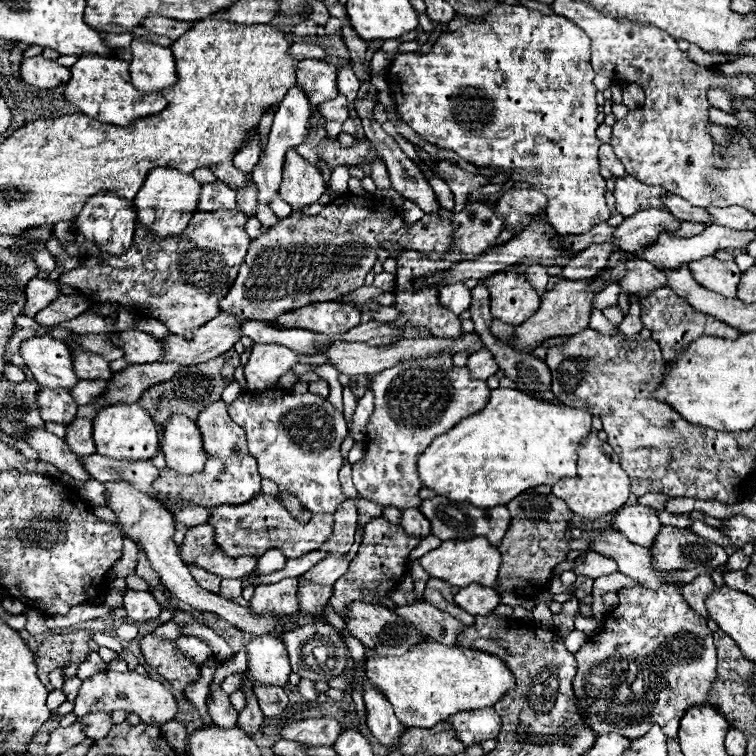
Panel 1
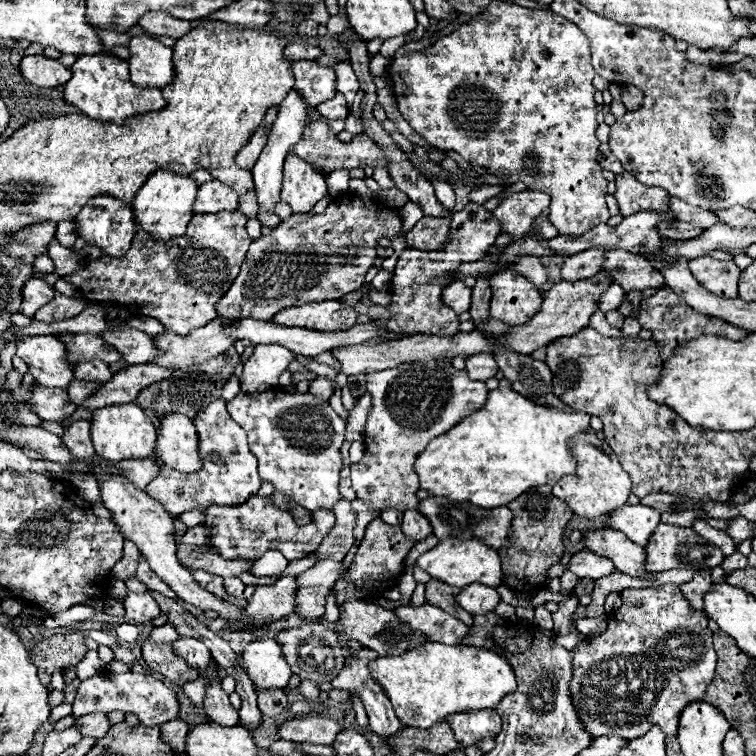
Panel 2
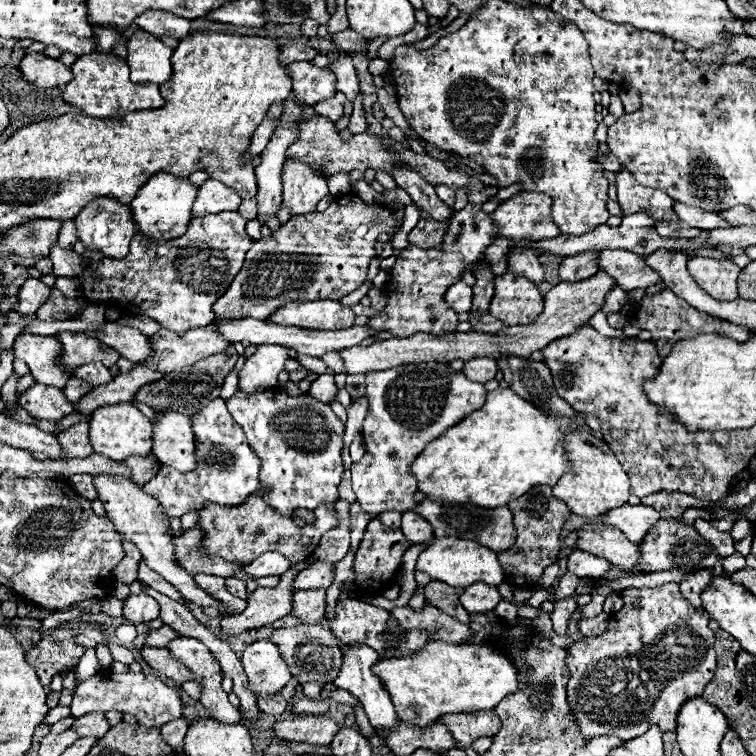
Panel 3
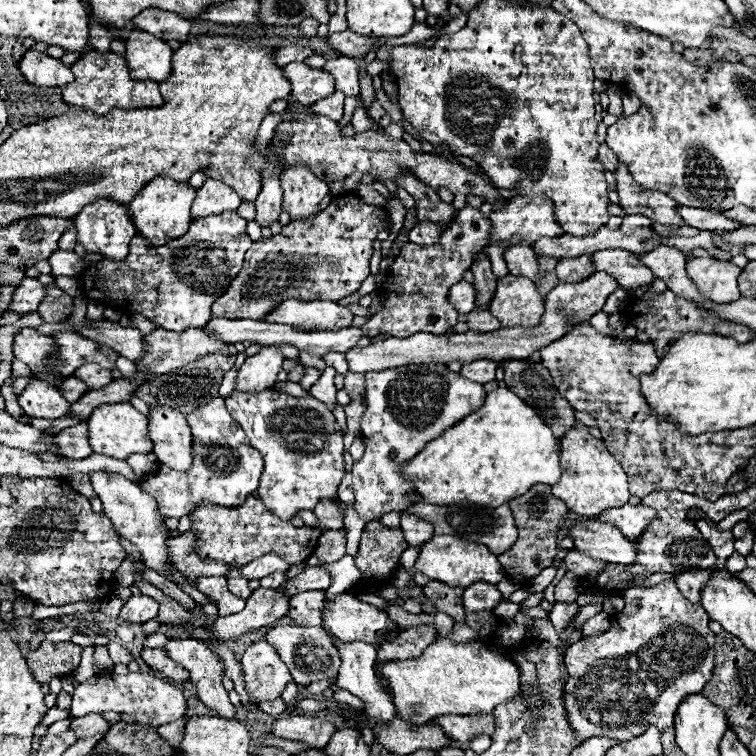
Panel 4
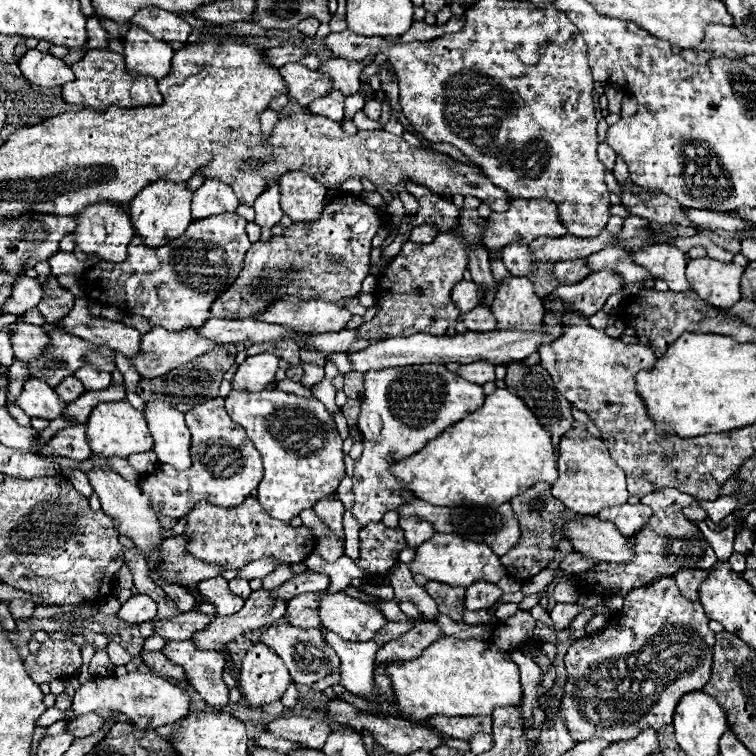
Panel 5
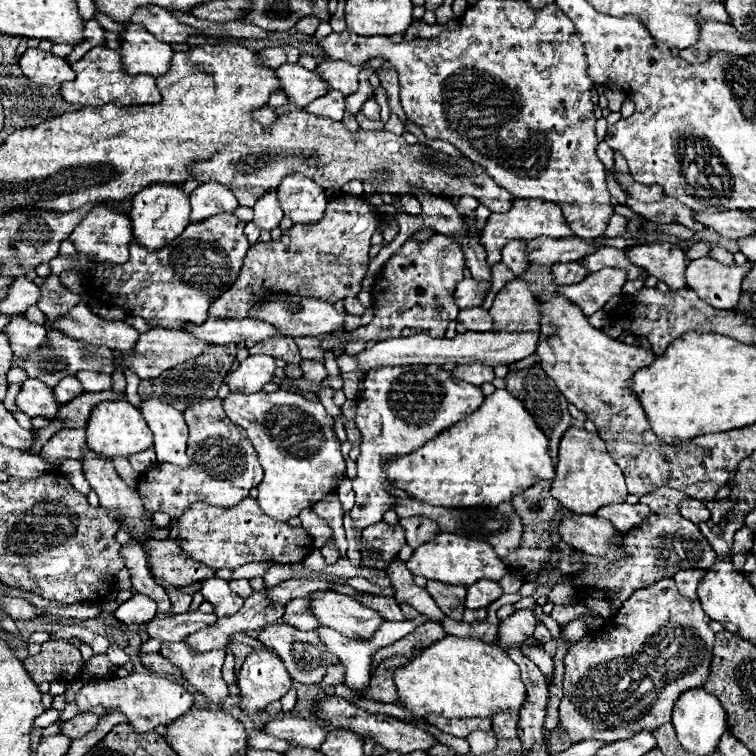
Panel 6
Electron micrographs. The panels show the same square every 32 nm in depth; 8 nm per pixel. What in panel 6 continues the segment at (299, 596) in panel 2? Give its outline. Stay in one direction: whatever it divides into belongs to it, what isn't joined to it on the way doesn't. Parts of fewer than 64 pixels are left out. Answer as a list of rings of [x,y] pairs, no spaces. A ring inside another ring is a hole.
[[[300,598],[300,600],[292,600],[288,606],[286,606],[286,614],[284,614],[284,622],[294,626],[294,628],[300,628],[304,632],[308,630],[314,630],[320,626],[320,622],[314,618],[314,614],[310,612],[310,600],[308,598]]]

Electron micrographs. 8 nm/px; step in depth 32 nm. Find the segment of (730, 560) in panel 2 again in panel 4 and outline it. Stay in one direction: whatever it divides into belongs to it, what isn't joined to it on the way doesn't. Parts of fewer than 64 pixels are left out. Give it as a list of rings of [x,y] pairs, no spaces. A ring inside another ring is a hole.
[[[734,552],[730,556],[730,558],[728,558],[728,560],[726,561],[725,566],[731,574],[735,574],[737,572],[742,571],[743,569],[747,567],[746,558],[742,556],[741,554]]]

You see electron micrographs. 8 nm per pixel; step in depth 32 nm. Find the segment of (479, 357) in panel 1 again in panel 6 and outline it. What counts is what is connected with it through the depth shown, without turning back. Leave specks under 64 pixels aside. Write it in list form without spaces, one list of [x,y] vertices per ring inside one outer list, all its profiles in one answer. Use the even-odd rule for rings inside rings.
[[[478,362],[476,364],[458,364],[452,370],[452,376],[456,376],[458,380],[464,380],[464,382],[482,386],[482,384],[494,380],[494,370],[490,366],[478,364]]]

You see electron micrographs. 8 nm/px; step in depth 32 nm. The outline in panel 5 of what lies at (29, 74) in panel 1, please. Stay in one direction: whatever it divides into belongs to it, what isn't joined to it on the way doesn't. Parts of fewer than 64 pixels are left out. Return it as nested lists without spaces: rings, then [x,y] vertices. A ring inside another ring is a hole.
[[[34,48],[20,58],[18,66],[22,74],[38,86],[62,86],[74,80],[74,72],[62,58],[48,52],[38,52]]]

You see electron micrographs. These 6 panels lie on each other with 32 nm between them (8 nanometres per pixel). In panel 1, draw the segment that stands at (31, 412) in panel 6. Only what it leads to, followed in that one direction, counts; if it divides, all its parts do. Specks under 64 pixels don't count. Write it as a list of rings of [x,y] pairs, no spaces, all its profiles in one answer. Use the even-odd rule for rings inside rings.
[[[38,388],[36,404],[44,422],[70,424],[74,422],[74,414],[78,404],[72,400],[70,392],[64,388]]]

